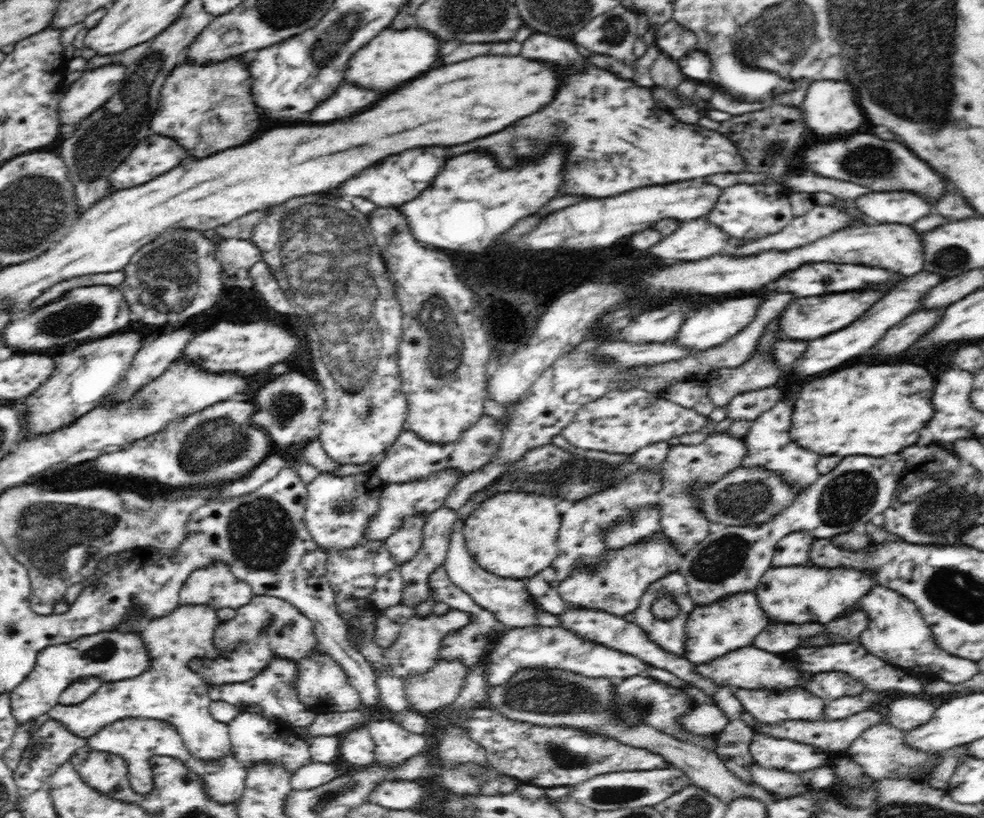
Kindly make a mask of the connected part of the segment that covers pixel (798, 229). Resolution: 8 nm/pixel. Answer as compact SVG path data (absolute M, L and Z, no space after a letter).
M820 206L818 210L810 210L805 215L794 217L789 222L789 227L781 232L747 241L734 250L736 257L752 256L764 250L792 250L800 248L804 244L810 244L818 238L828 236L830 232L842 230L846 226L852 226L850 220L840 214L836 208L830 206Z

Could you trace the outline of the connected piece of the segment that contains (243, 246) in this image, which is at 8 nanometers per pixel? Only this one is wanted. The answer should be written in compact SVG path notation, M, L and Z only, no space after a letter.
M230 238L217 240L215 257L218 262L221 262L224 274L232 277L240 268L246 268L246 270L252 268L254 264L261 260L261 252L251 240Z

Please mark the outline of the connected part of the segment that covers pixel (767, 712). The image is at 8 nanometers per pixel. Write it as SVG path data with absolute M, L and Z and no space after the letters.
M738 688L733 690L734 697L742 702L745 712L755 716L760 723L776 724L787 720L824 719L826 702L800 688L790 688L784 692L738 690Z

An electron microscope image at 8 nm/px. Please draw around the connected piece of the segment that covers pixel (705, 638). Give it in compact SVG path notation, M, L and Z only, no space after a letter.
M756 589L728 595L715 603L695 605L686 621L683 656L686 656L686 660L694 662L694 665L710 662L732 650L750 646L754 636L760 634L766 624L768 624L768 618L764 616L764 610L760 608L760 603L756 598Z

